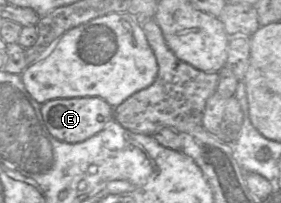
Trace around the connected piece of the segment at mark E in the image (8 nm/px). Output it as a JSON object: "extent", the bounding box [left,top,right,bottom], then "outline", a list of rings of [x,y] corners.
{"extent":[41,96,114,143],"outline":[[[96,96],[51,99],[41,104],[43,121],[50,134],[68,143],[84,141],[114,120],[114,108]]]}

